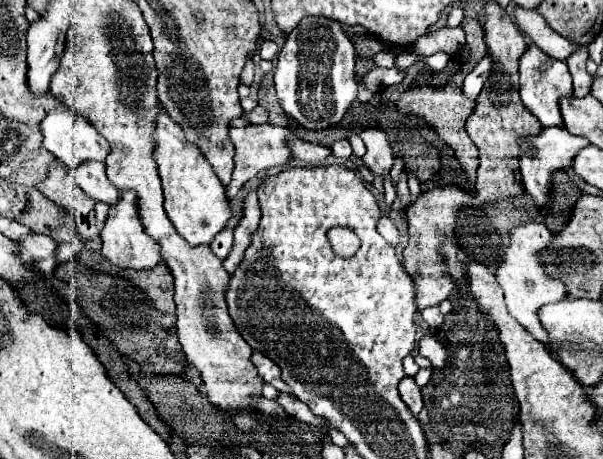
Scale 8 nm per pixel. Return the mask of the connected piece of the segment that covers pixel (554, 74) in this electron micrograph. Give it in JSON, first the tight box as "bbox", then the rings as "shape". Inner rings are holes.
{"bbox":[519,44,573,126],"shape":[[[533,44],[533,46],[527,46],[527,50],[523,52],[523,56],[519,60],[519,74],[521,74],[519,94],[521,94],[525,108],[533,116],[537,116],[543,126],[563,126],[561,112],[559,112],[559,98],[573,94],[571,74],[567,70],[567,64],[547,56]]]}

